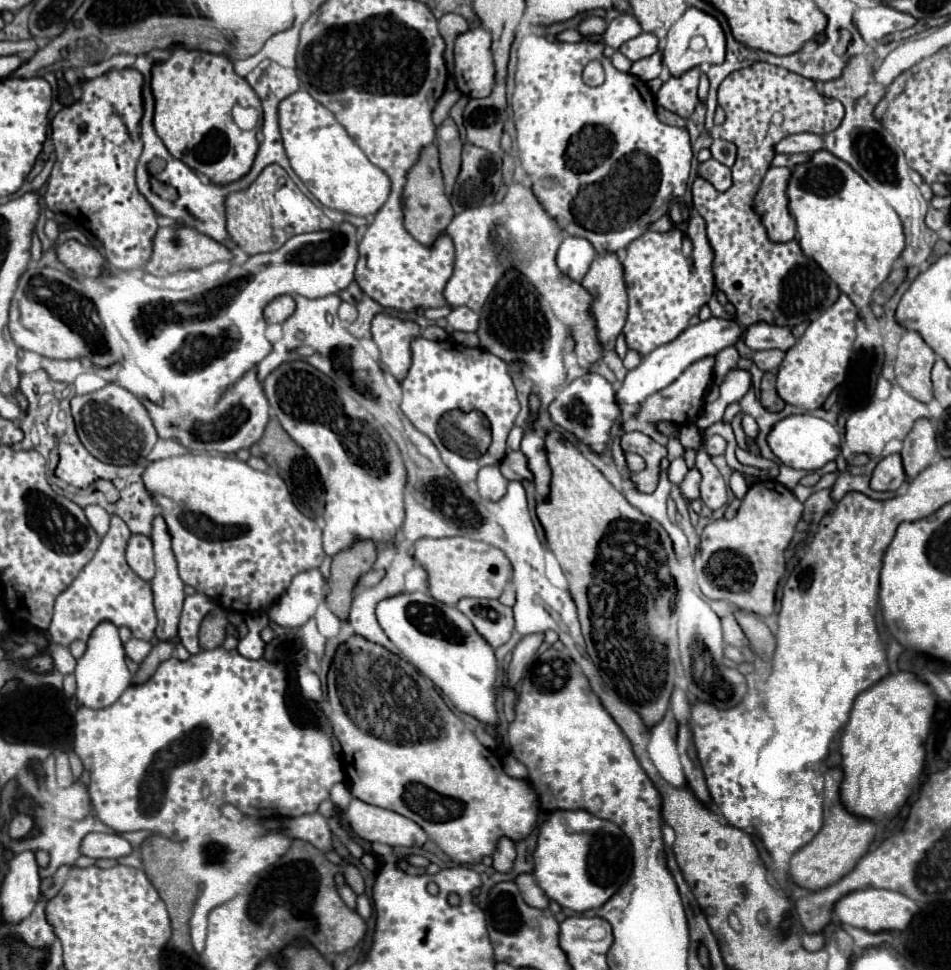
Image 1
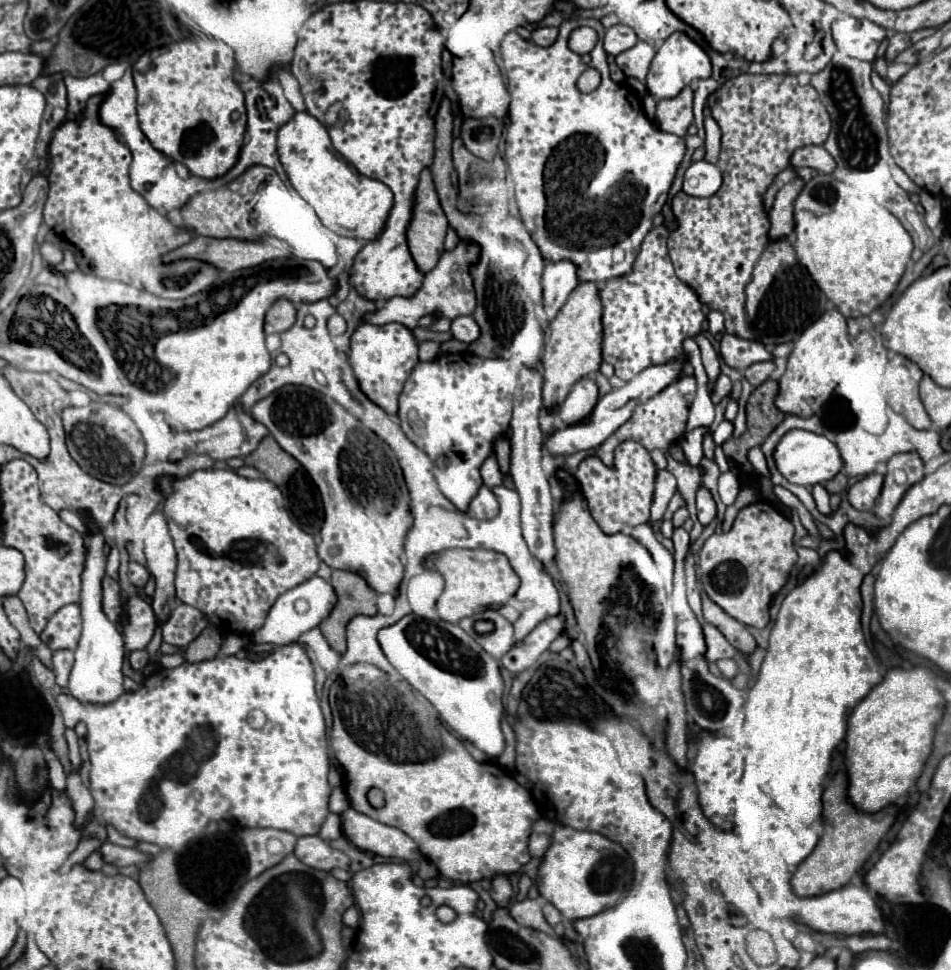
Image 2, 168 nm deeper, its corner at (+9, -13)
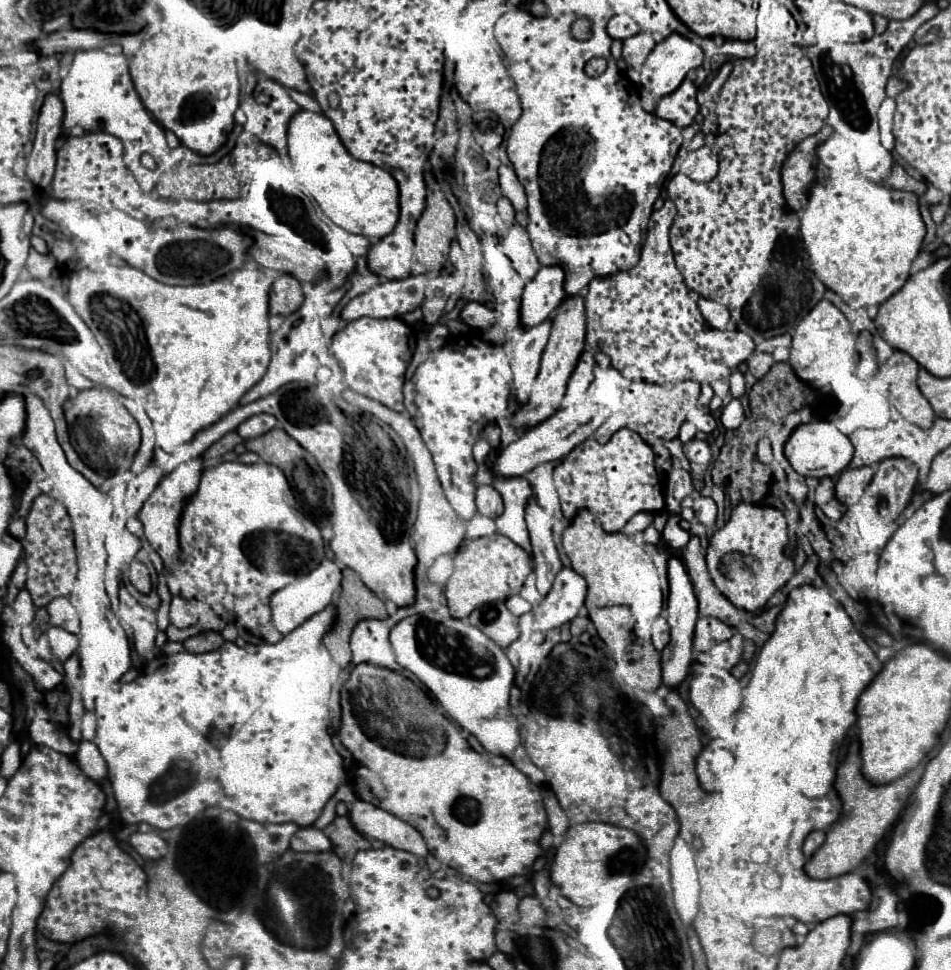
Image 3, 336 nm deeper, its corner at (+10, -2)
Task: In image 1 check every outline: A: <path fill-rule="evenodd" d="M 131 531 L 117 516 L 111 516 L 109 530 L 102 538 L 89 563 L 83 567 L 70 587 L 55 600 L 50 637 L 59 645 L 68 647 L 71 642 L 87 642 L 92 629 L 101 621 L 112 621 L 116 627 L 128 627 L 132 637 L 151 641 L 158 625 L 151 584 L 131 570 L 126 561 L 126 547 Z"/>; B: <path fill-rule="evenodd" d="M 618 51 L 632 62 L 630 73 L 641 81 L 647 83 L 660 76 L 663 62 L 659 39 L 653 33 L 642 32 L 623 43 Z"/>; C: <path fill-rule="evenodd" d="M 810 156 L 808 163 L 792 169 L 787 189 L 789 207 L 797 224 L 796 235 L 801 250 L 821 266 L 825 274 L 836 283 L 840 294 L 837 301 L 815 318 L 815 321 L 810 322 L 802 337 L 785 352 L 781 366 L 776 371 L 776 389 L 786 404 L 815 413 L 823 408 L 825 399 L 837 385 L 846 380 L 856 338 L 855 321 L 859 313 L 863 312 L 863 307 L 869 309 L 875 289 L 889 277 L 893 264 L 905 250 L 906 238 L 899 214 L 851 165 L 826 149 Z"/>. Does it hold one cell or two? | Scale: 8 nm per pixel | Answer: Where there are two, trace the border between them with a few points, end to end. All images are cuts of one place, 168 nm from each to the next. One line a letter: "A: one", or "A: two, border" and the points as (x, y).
A: one
B: two, border (659, 52), (657, 51), (632, 62)
C: two, border (840, 292), (851, 301), (860, 311)

